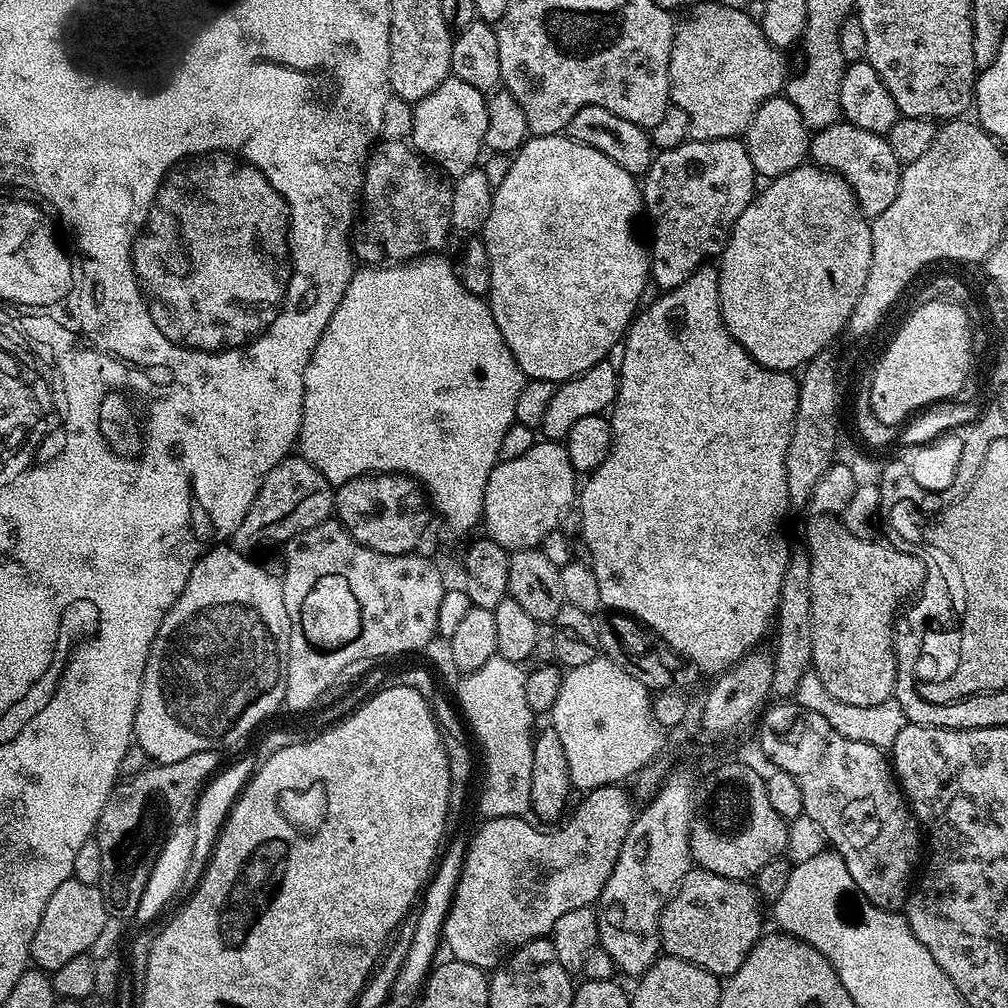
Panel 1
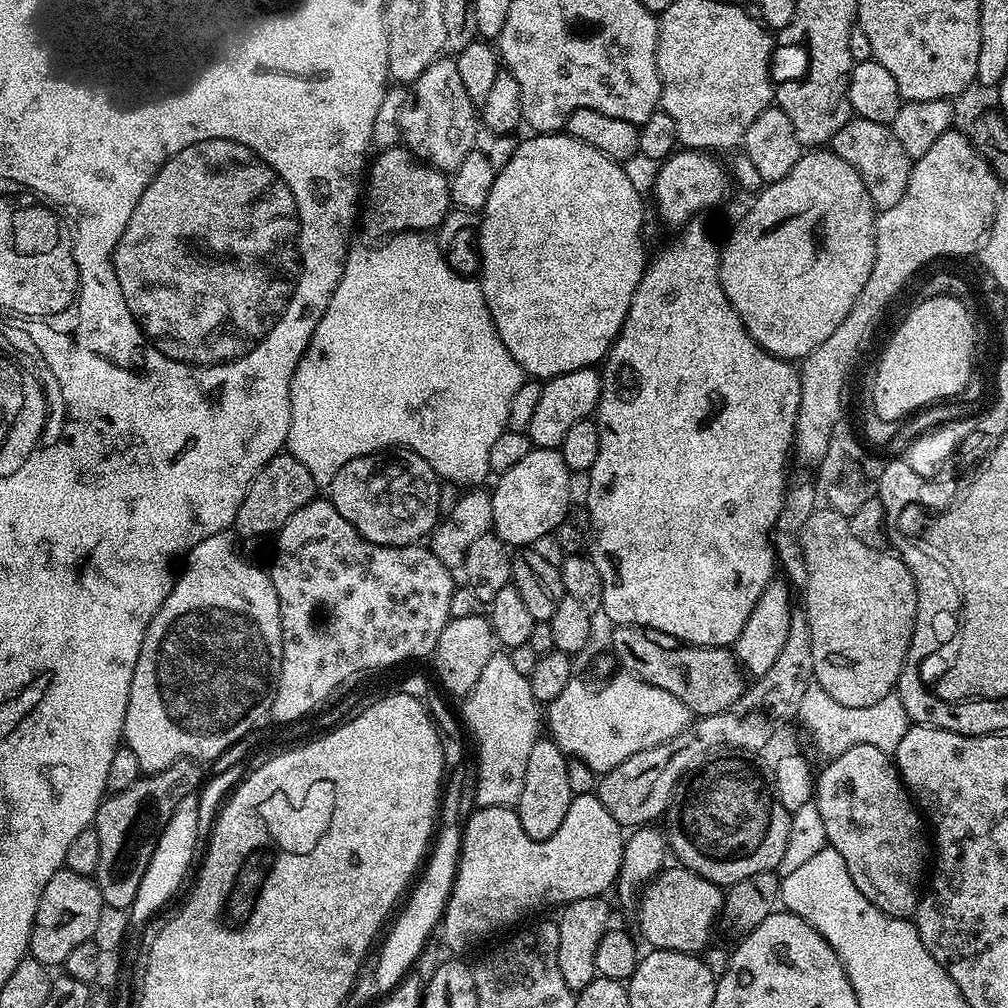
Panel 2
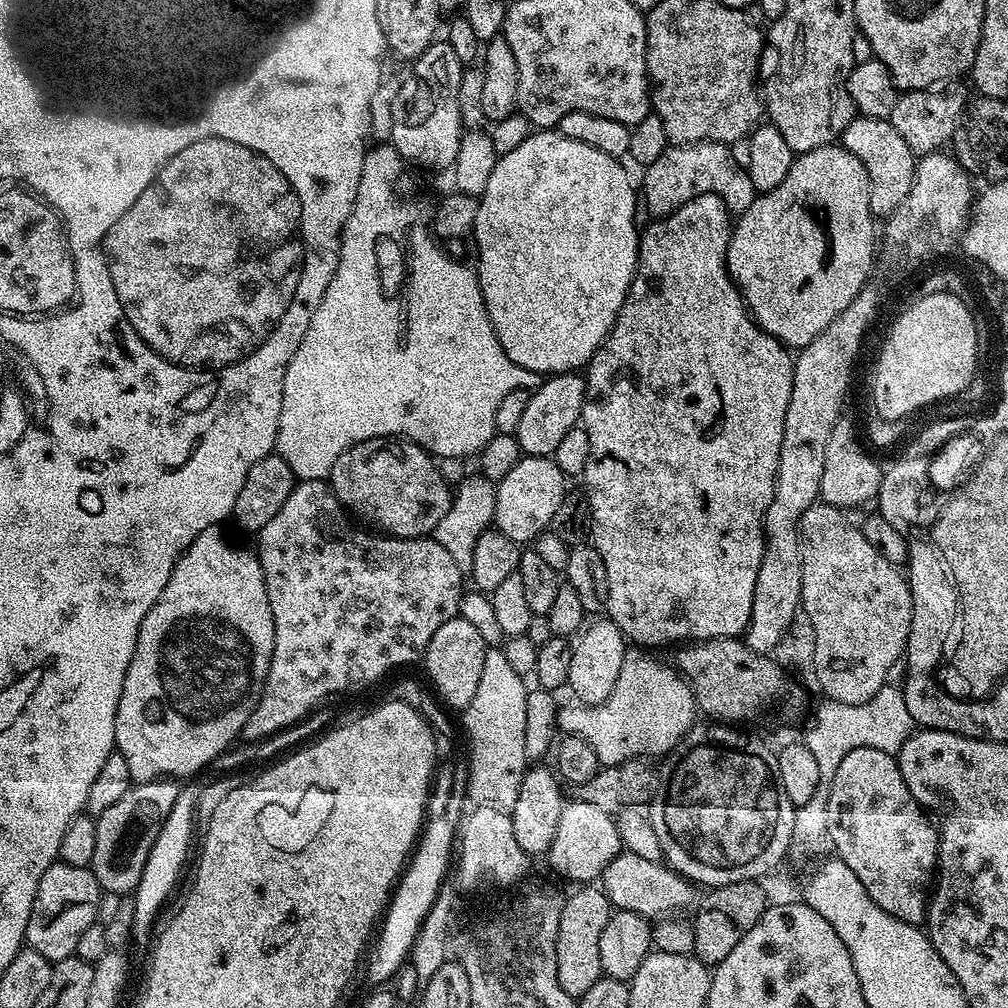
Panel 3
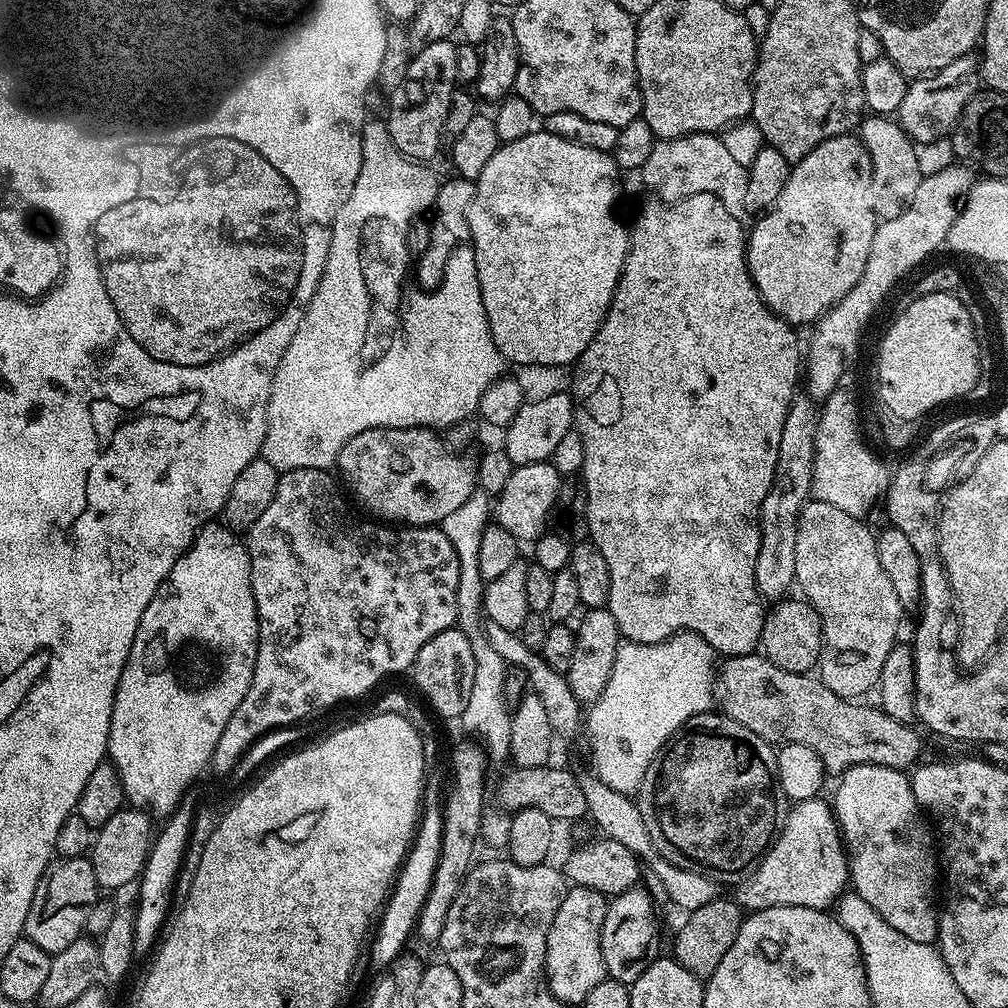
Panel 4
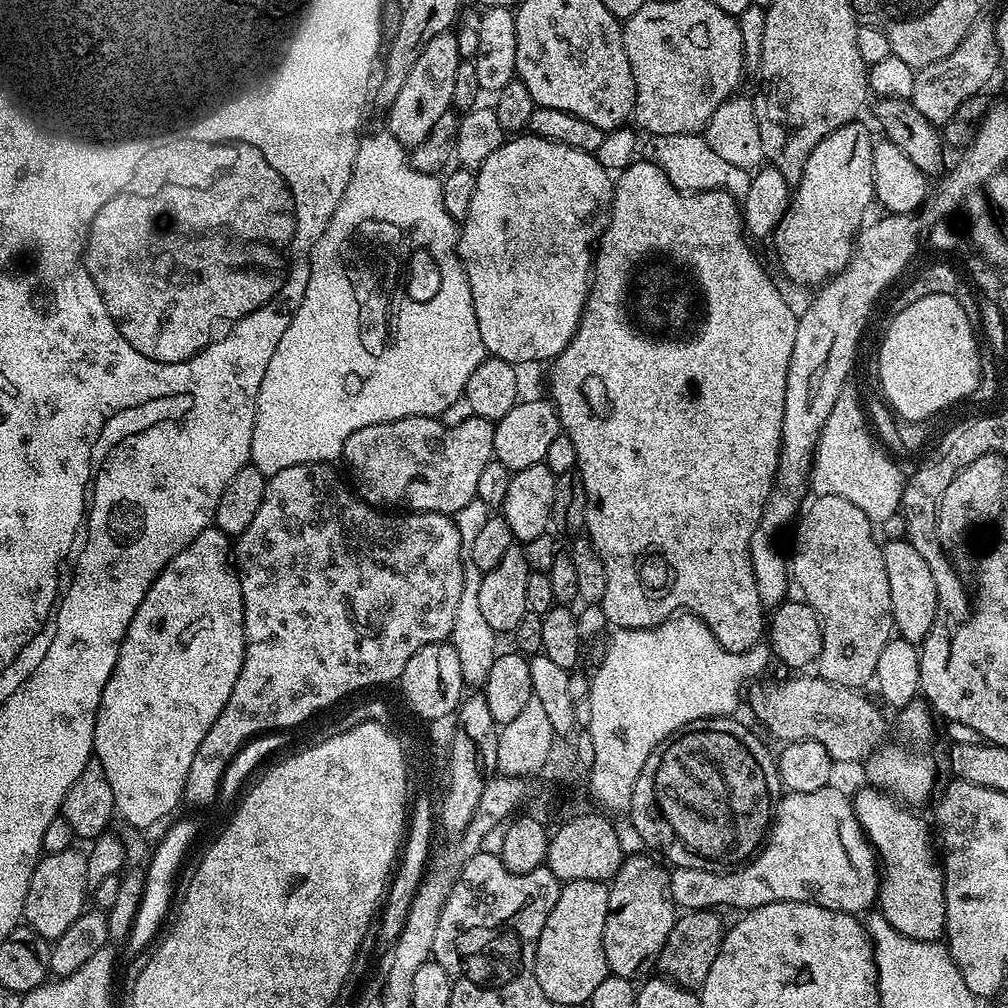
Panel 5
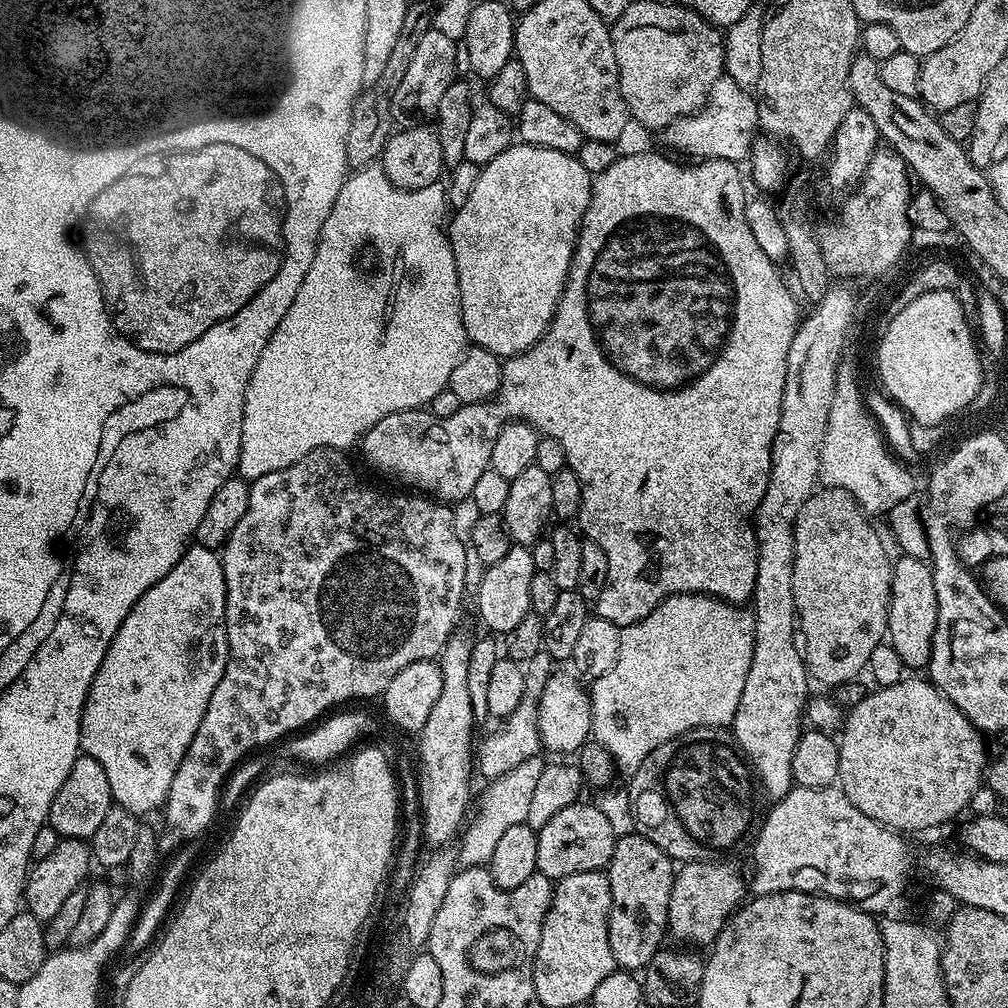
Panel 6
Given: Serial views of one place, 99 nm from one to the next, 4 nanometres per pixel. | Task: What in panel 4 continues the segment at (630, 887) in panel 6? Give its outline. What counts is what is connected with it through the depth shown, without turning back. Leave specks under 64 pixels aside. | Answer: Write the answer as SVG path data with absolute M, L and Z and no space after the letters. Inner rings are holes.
M637 886L608 901L606 918L602 926L602 962L607 979L632 985L638 977L657 959L656 952L656 908L652 896Z

